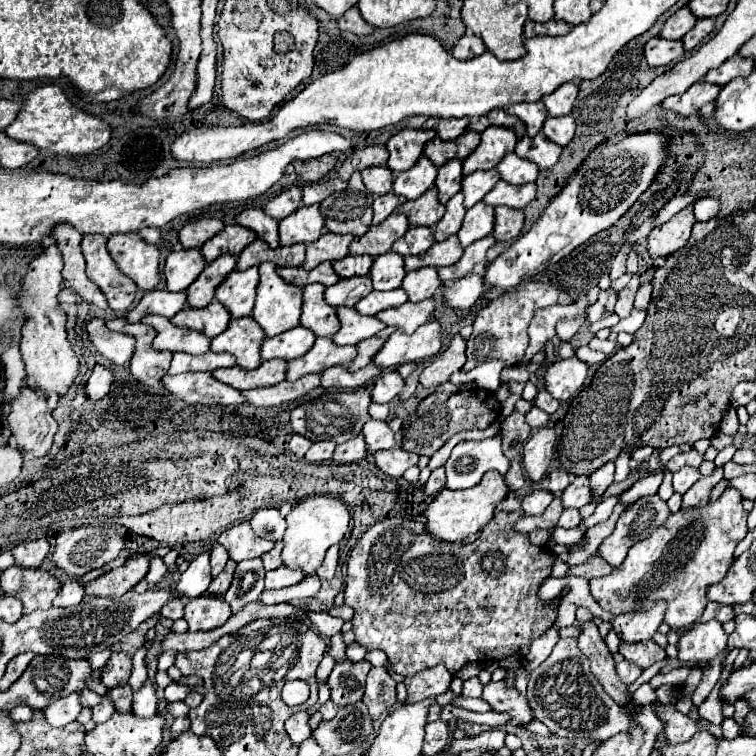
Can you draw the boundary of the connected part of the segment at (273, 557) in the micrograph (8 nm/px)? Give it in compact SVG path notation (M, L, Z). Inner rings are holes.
M279 540L269 554L261 556L261 560L265 564L265 570L273 570L273 568L279 568L283 564L283 560L281 560L281 546L283 546L283 542Z

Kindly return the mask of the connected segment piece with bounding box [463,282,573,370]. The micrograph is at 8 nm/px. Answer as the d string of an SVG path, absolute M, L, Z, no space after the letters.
M543 282L519 284L519 286L511 288L509 292L505 292L503 296L491 300L485 308L479 310L479 314L473 322L473 334L467 340L467 362L465 362L463 370L473 370L475 366L479 366L487 360L493 360L493 358L505 360L507 366L515 366L527 350L527 344L529 344L527 328L533 318L533 312L537 308L545 308L547 304L571 304L571 302L573 302L573 298L565 290L561 290L553 284L543 284Z

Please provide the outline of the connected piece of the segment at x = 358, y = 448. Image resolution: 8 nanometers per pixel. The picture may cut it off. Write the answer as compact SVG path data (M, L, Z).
M355 436L353 440L347 440L345 444L337 444L335 448L335 454L333 454L333 460L337 464L347 464L347 462L357 462L357 460L363 460L367 454L365 454L365 440L363 436Z

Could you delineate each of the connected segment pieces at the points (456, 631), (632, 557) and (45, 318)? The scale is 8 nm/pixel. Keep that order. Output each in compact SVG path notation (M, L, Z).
M495 512L491 522L483 528L481 536L471 544L451 544L451 542L443 542L443 540L437 540L437 538L429 538L429 534L425 534L425 524L423 522L413 522L413 520L403 520L403 518L385 518L377 524L373 524L361 536L361 540L351 550L351 556L347 560L347 576L345 576L343 594L345 594L345 604L355 610L355 616L351 620L355 640L359 644L363 644L367 650L375 650L375 648L383 650L387 654L387 658L391 660L391 664L395 666L395 672L399 676L413 676L413 674L417 674L425 668L431 668L435 664L445 664L447 670L451 674L455 674L469 662L497 662L497 660L507 658L507 656L517 656L519 660L523 660L525 654L529 652L531 642L535 638L539 638L541 634L545 634L553 626L561 594L557 598L549 600L549 602L539 598L539 588L551 576L555 556L547 546L533 546L529 542L529 534L513 532L513 522L517 522L517 516L521 516L521 512L513 512L513 514Z
M729 486L707 506L681 508L679 512L669 514L665 524L651 532L649 538L631 546L619 568L609 576L591 580L591 594L603 610L615 616L639 610L641 606L647 610L653 602L665 600L665 622L673 630L689 630L705 610L707 588L721 582L727 574L733 562L733 550L739 540L745 538L747 530L747 512L741 506L741 494Z
M53 244L29 264L21 288L21 308L29 316L27 324L23 326L21 338L21 354L27 366L27 386L33 390L41 390L45 398L65 396L79 374L79 358L69 346L65 330L65 314L57 302L57 294L63 288L61 268L63 258L59 248Z

